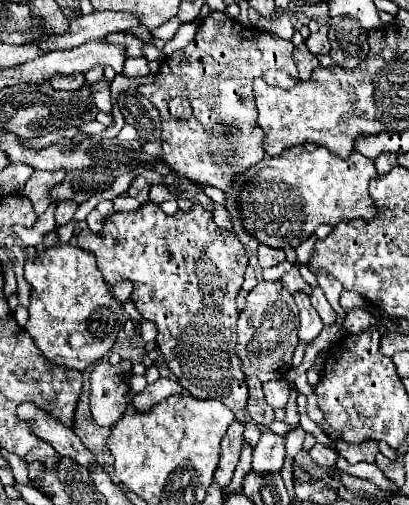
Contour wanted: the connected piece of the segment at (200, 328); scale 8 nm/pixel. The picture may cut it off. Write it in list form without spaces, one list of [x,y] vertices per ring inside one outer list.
[[[143,203],[137,211],[129,211],[129,213],[113,213],[111,217],[105,219],[105,225],[103,225],[103,235],[95,235],[91,233],[89,229],[81,231],[79,233],[79,245],[85,249],[85,251],[91,251],[95,257],[97,257],[97,267],[101,271],[101,275],[107,277],[107,283],[117,283],[121,279],[131,279],[133,285],[135,285],[135,291],[131,295],[137,311],[145,317],[145,319],[151,319],[155,325],[157,325],[157,347],[159,351],[163,353],[163,359],[167,363],[167,367],[175,373],[177,381],[183,385],[185,391],[189,391],[191,395],[195,395],[197,399],[219,399],[223,401],[225,407],[229,407],[233,413],[235,413],[235,421],[231,423],[229,427],[229,433],[225,433],[225,437],[221,439],[221,459],[219,459],[219,465],[217,465],[217,471],[215,471],[215,481],[221,485],[221,487],[227,487],[231,483],[231,477],[233,477],[233,471],[235,471],[235,465],[239,461],[239,451],[241,451],[241,445],[243,445],[243,431],[245,431],[245,407],[247,407],[247,385],[245,385],[245,375],[241,371],[241,361],[239,357],[235,355],[235,345],[237,345],[237,317],[239,317],[239,311],[237,311],[237,295],[239,295],[239,289],[243,285],[243,277],[245,277],[245,269],[247,269],[247,253],[245,253],[245,247],[241,245],[241,241],[227,229],[219,229],[213,221],[213,215],[211,211],[195,205],[189,213],[185,211],[177,211],[175,215],[165,215],[161,211],[161,207],[157,203]]]

